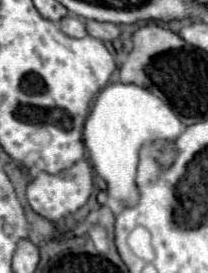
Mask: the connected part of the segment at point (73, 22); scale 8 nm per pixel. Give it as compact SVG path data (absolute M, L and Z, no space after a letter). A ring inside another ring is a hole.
M64 17L64 19L60 21L60 27L62 27L62 31L64 31L66 35L70 35L70 37L86 37L86 35L88 35L86 25L84 25L82 19L78 19L78 17Z

